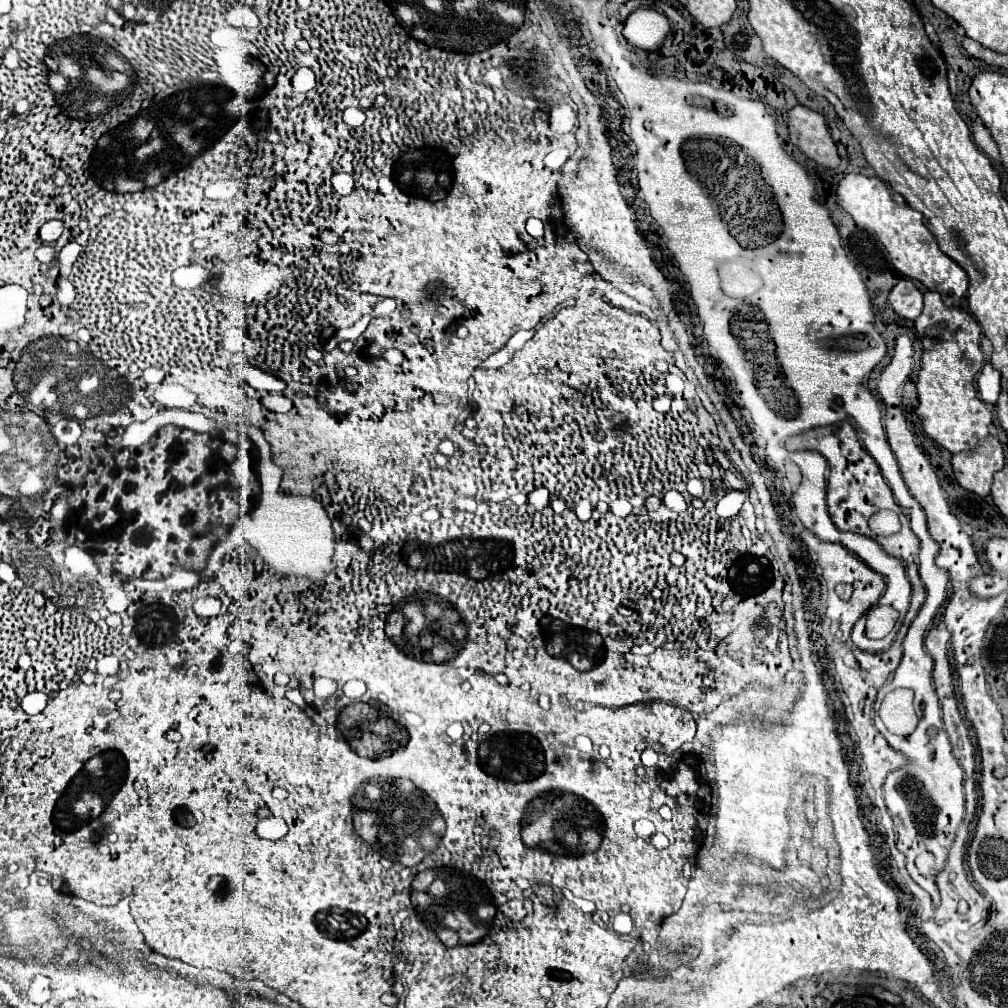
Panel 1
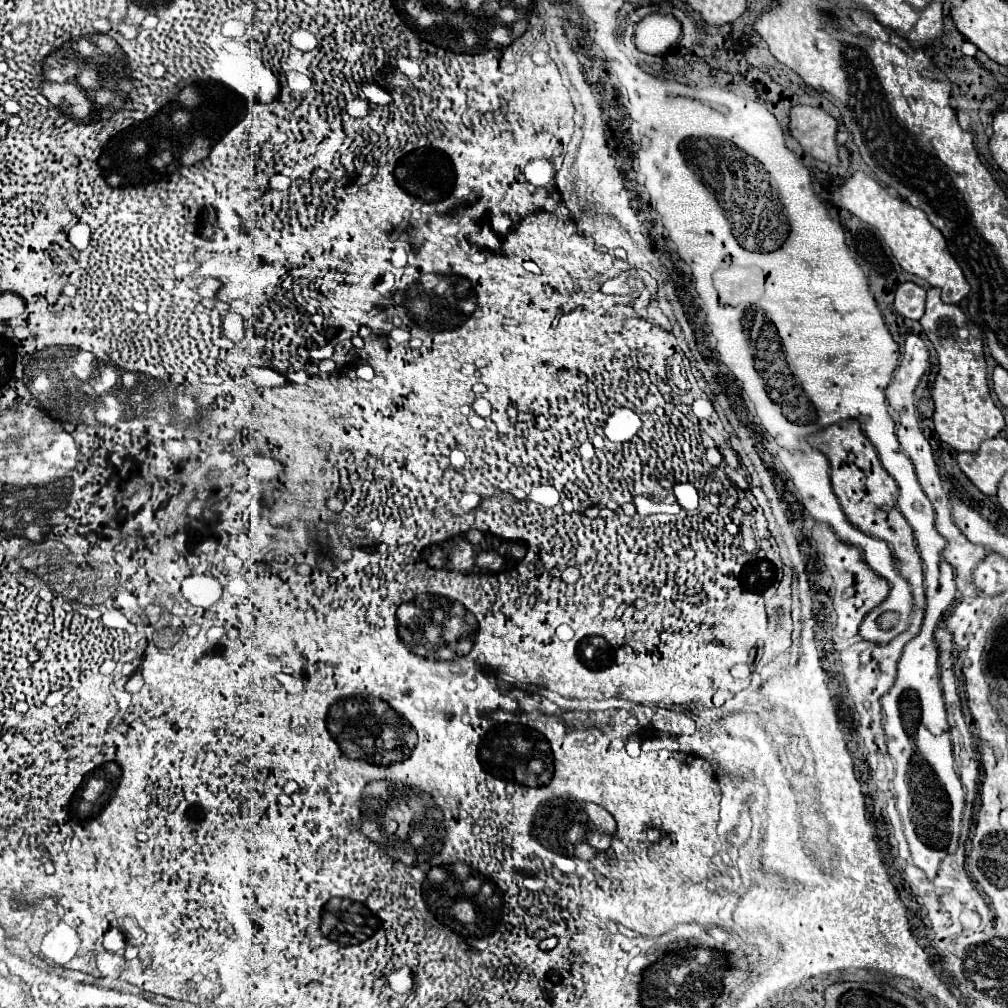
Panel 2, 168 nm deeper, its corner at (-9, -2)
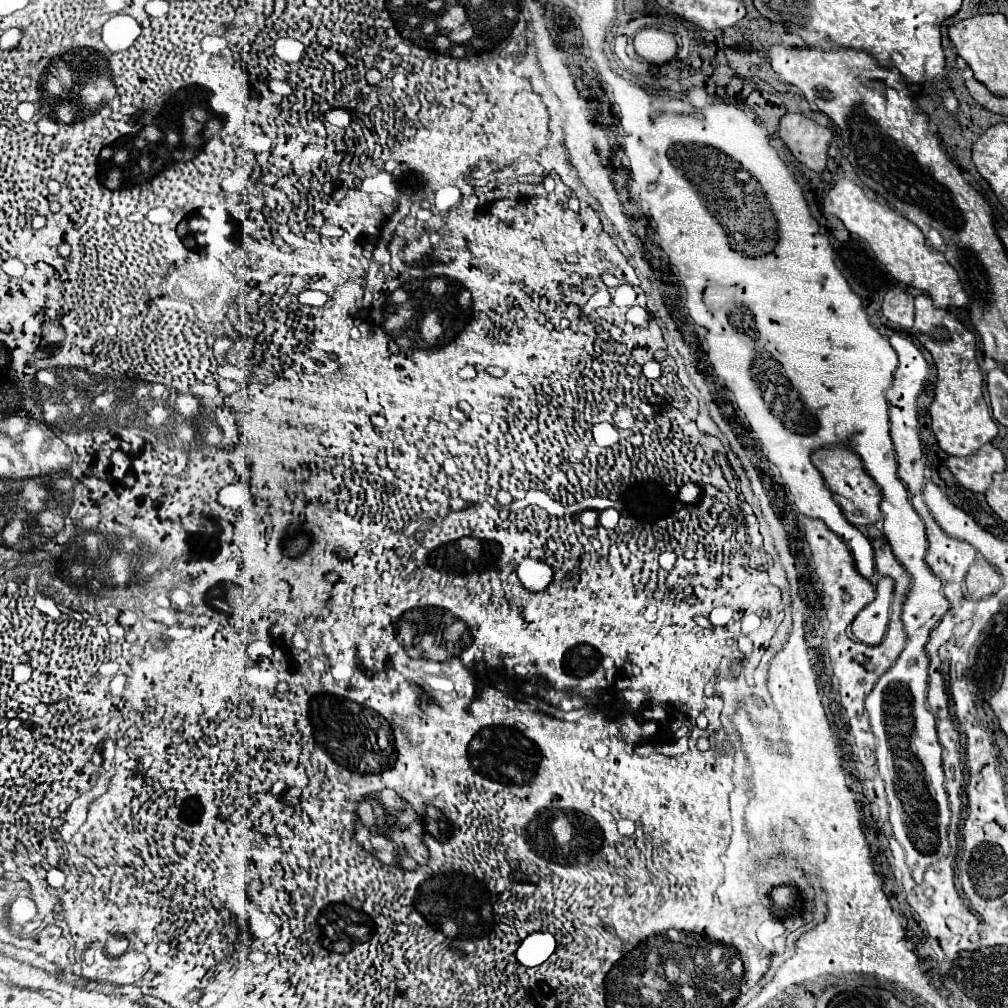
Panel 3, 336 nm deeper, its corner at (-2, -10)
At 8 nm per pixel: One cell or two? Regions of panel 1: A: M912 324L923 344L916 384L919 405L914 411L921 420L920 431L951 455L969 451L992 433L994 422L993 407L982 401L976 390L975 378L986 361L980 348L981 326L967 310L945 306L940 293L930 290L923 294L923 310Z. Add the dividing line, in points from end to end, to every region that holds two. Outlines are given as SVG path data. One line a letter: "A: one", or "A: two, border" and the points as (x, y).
A: one

